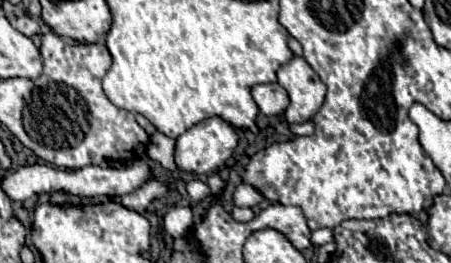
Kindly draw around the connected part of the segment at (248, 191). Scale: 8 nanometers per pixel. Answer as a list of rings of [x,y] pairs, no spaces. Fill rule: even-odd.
[[[241,183],[235,193],[233,193],[233,203],[237,207],[255,207],[263,201],[263,195],[259,195],[259,191],[255,191],[255,187]]]

